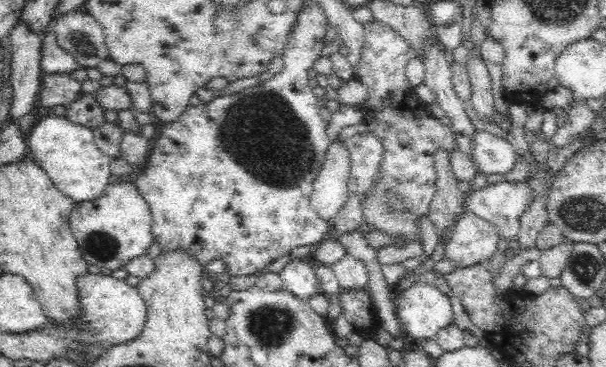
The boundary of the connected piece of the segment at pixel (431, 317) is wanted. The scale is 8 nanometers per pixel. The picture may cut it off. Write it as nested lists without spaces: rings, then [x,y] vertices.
[[[418,282],[397,293],[395,307],[399,324],[412,344],[422,339],[433,340],[441,329],[453,324],[450,298],[428,283]]]

